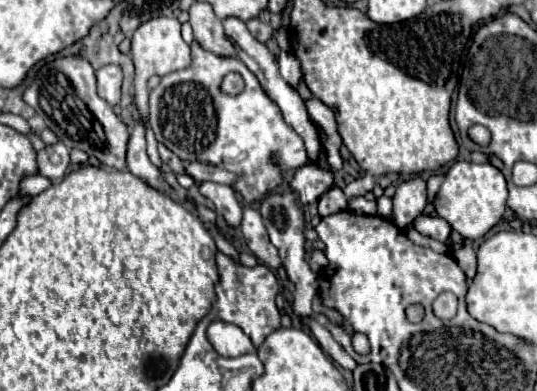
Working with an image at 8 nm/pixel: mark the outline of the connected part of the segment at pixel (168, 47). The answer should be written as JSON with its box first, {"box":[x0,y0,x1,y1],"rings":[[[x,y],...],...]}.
{"box":[131,18,191,168],"rings":[[[151,18],[147,22],[143,22],[131,36],[131,56],[133,56],[133,64],[135,64],[135,104],[137,104],[137,114],[141,118],[141,122],[147,128],[147,144],[149,144],[149,156],[151,160],[161,168],[161,160],[157,154],[157,140],[151,132],[149,126],[149,106],[147,106],[147,80],[151,76],[165,76],[171,74],[175,70],[187,68],[191,64],[191,56],[189,56],[189,46],[185,44],[185,40],[181,38],[181,22],[177,18]]]}

